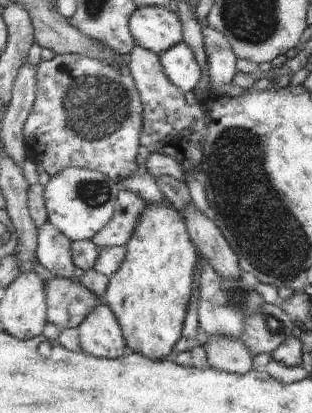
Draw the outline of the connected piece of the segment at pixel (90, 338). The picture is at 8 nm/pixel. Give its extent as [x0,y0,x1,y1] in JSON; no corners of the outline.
[77,303,134,359]

